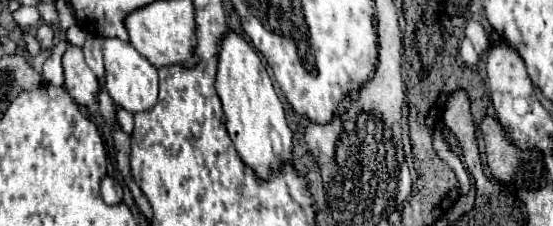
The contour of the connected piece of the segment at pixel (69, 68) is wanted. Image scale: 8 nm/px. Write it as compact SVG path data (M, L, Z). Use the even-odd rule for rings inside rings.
M68 43L68 49L62 57L64 65L64 77L66 77L66 91L78 105L92 105L98 95L98 79L90 71L90 67L84 61L82 49Z

